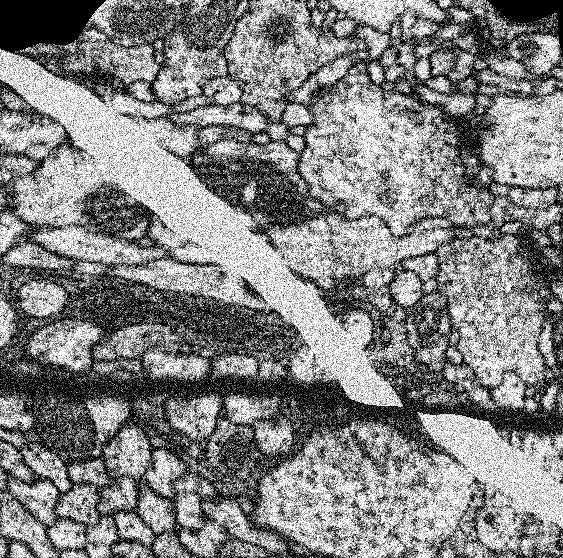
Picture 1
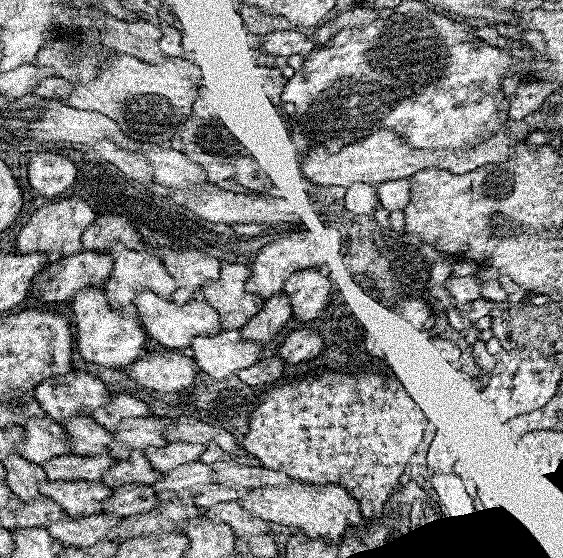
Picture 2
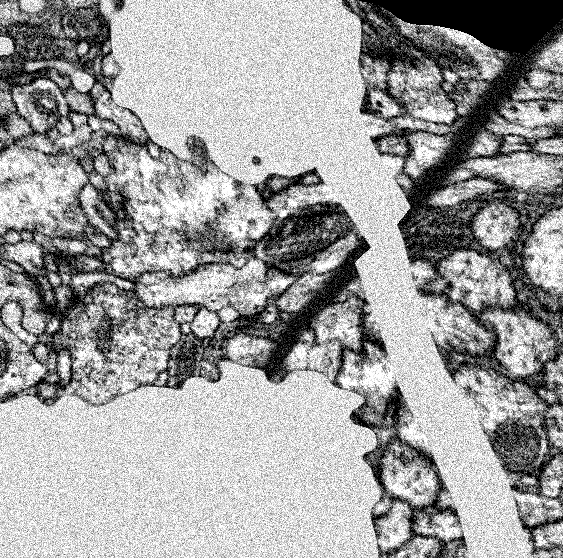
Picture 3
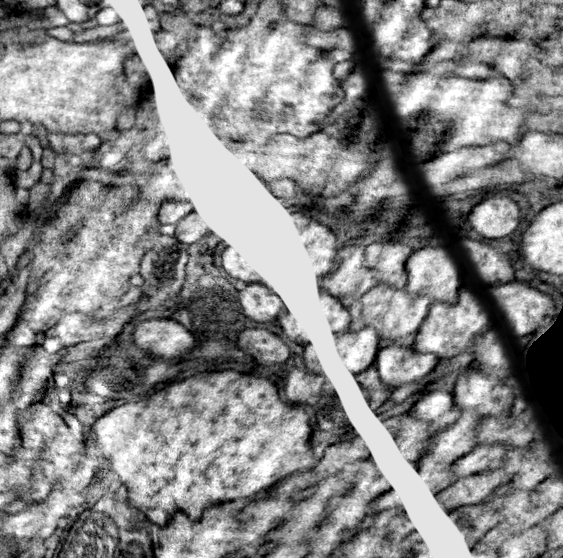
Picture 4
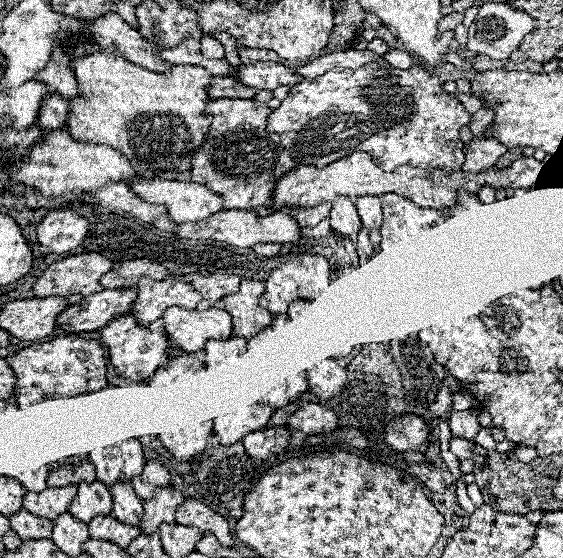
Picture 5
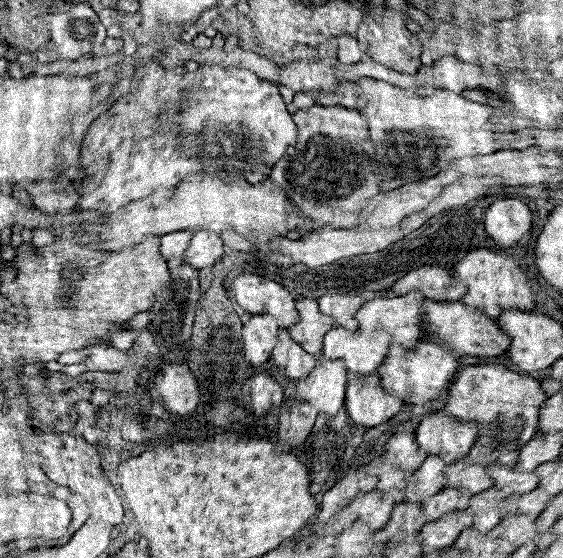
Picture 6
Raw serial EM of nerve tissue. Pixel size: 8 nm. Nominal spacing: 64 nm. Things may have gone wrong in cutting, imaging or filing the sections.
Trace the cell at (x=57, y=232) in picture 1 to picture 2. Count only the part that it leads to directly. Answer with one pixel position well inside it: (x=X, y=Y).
(x=170, y=169)

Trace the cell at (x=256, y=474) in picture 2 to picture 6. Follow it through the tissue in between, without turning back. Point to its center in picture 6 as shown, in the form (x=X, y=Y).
(x=320, y=552)

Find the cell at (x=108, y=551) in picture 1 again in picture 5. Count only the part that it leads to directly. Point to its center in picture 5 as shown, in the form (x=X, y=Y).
(x=69, y=534)

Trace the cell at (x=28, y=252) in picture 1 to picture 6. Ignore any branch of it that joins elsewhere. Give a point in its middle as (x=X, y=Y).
(x=461, y=192)

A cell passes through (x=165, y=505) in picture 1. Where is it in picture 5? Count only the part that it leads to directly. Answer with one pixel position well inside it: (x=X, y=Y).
(x=127, y=508)

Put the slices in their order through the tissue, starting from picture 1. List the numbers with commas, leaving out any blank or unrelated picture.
1, 4, 3, 6, 5, 2

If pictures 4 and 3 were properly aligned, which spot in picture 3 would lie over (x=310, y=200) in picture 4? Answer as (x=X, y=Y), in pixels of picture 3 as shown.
(x=248, y=320)

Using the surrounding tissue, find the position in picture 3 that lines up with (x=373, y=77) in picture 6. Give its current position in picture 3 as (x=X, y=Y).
(x=410, y=128)

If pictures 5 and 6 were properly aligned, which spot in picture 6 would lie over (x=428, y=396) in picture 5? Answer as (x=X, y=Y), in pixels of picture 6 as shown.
(x=162, y=340)

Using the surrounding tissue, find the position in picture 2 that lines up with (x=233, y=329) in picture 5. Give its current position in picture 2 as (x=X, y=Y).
(x=222, y=324)

